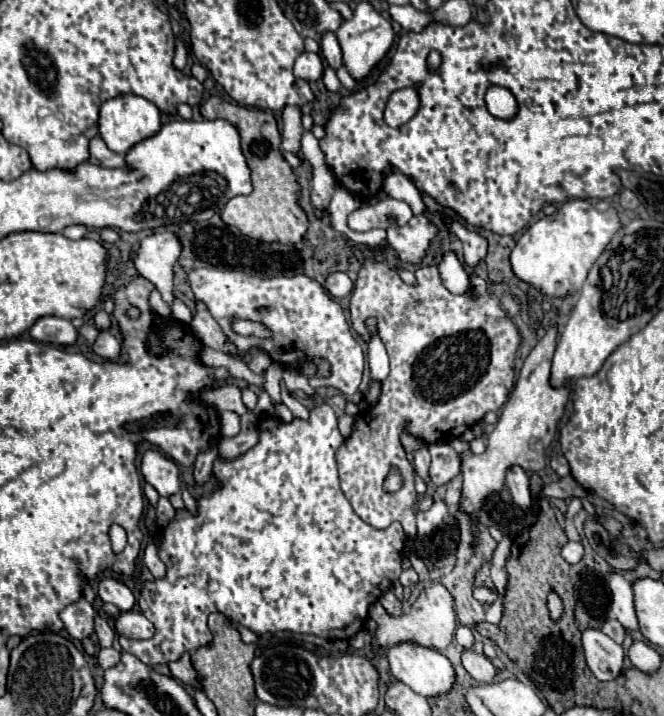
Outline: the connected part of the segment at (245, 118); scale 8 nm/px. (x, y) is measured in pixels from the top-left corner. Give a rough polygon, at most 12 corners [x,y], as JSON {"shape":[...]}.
{"shape":[[210,96],[200,114],[240,134],[252,192],[222,220],[262,242],[306,232],[270,112]]}

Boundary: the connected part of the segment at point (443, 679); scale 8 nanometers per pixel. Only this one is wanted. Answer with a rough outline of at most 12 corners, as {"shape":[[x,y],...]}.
{"shape":[[434,648],[386,650],[390,674],[424,698],[452,692],[452,662]]}

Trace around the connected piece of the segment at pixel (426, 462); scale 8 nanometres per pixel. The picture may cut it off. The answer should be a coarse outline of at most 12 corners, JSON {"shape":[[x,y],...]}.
{"shape":[[426,448],[414,452],[416,474],[428,484],[430,454]]}

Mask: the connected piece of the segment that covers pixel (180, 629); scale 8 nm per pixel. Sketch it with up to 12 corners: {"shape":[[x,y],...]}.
{"shape":[[328,404],[260,420],[178,510],[144,664],[256,634],[352,638],[404,530],[344,502]]}

